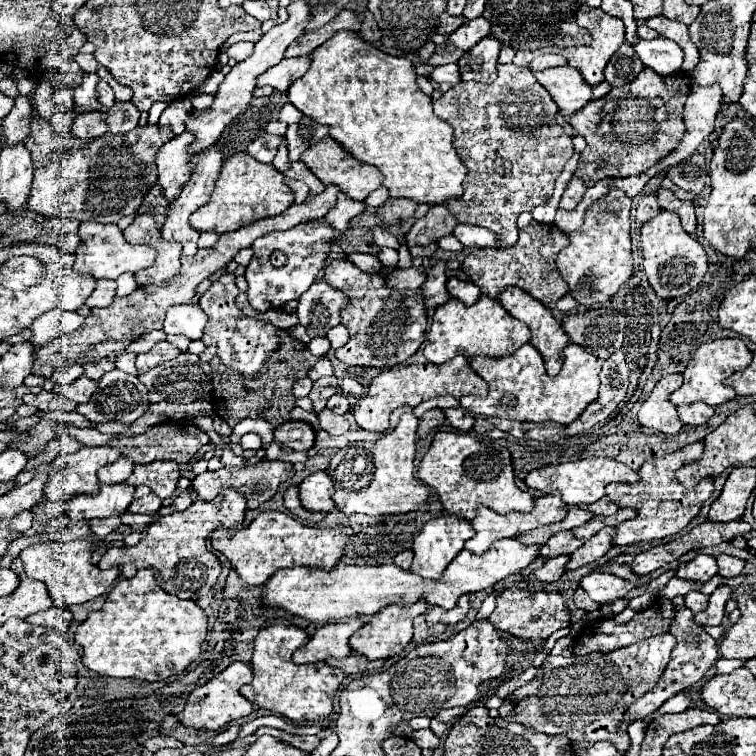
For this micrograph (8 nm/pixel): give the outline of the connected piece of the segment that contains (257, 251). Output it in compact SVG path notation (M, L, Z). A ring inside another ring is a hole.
M322 220L316 222L308 222L308 224L300 224L288 232L274 232L274 234L266 234L262 238L258 238L252 244L254 256L246 268L246 280L248 280L248 300L250 306L258 312L268 312L274 308L280 308L282 304L290 302L290 300L298 300L300 294L304 294L310 284L316 280L320 268L324 266L326 254L330 250L330 240L334 236L334 228L330 228L328 224L322 224ZM280 250L288 256L288 262L282 268L274 268L268 260L268 256Z

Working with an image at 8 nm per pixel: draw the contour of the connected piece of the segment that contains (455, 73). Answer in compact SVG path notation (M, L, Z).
M458 64L436 66L436 70L430 76L432 76L432 80L436 84L450 84L450 86L456 86L462 80L460 78L460 70L458 70Z

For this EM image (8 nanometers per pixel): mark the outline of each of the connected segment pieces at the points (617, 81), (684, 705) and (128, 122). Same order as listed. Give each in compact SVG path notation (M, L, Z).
M622 44L620 50L610 58L604 78L610 86L624 86L626 82L634 80L644 70L642 60L634 54L630 44Z
M680 692L680 694L676 694L676 696L672 696L666 704L662 704L662 708L660 708L658 712L650 714L648 722L654 720L654 718L658 718L660 714L666 714L666 712L682 712L682 710L688 710L690 706L692 706L692 698L690 698L686 692Z
M116 102L110 110L106 110L106 116L110 118L112 134L122 134L122 132L134 130L140 120L140 112L132 102Z

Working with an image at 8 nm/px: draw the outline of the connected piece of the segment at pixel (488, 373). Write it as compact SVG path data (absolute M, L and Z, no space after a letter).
M524 344L514 354L488 358L488 356L474 356L470 358L472 370L488 382L488 396L464 396L460 400L462 408L478 414L478 416L496 416L496 418L510 418L520 422L556 422L556 424L570 424L574 422L588 404L598 398L600 388L600 366L594 354L588 354L578 344L568 344L564 350L564 364L556 376L548 376L544 370L542 356L532 344Z

